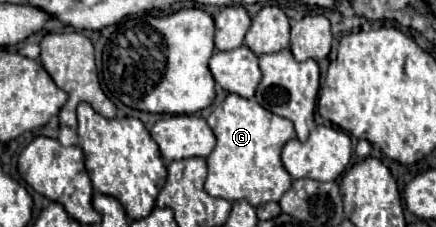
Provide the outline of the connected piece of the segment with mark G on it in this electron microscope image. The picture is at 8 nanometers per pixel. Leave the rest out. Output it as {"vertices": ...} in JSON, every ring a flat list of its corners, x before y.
{"vertices":[[228,94,226,100,208,116,208,126,216,136,216,148,206,158,206,192,228,202,248,200,252,206,278,202,292,184,290,174,282,166,280,152,282,146,294,138,294,124,264,110,254,100,242,98,238,94]]}

